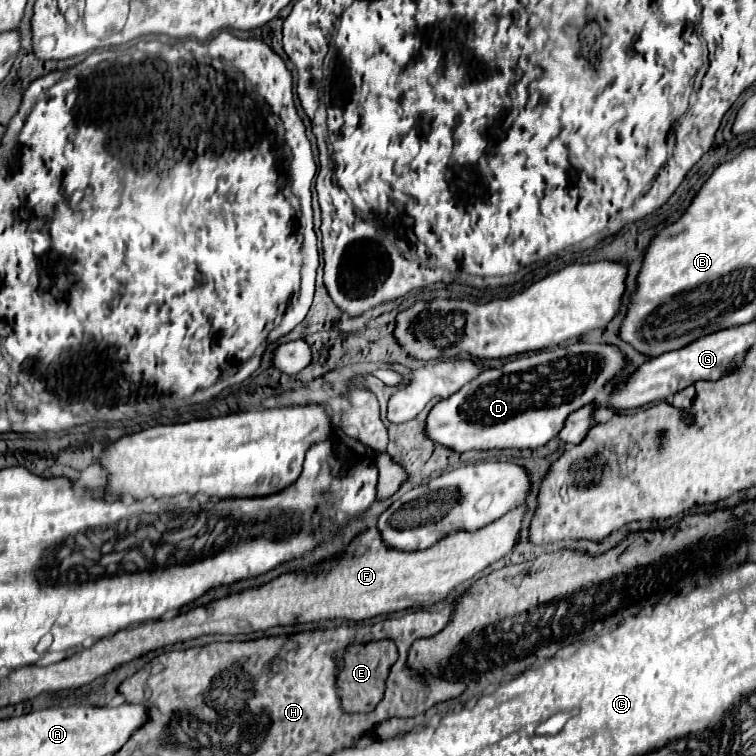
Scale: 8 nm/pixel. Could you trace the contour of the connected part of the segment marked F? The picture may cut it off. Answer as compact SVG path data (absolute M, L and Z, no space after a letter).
M527 506L513 510L511 514L505 514L503 518L499 518L499 522L493 522L491 526L485 526L483 530L477 532L459 532L459 534L451 534L447 538L443 538L441 542L437 542L431 548L425 550L415 550L415 552L405 552L405 550L397 550L391 548L383 542L381 532L373 526L369 530L365 530L361 536L357 536L347 552L341 556L341 560L337 564L331 564L329 570L325 572L317 572L311 576L297 576L297 574L285 574L279 576L267 584L263 584L261 588L255 590L245 590L241 594L231 594L227 598L215 600L211 604L207 604L207 610L195 608L189 610L187 614L171 620L169 624L165 624L167 630L159 630L159 638L155 634L151 634L147 640L143 636L137 638L139 646L165 646L165 644L175 644L175 642L183 642L183 640L191 640L191 638L199 638L203 634L209 632L231 632L231 634L249 634L249 632L257 632L257 630L267 630L273 626L289 626L289 624L297 624L297 622L319 622L319 620L335 620L335 618L343 618L343 620L367 620L367 618L375 618L379 614L391 614L391 612L399 612L399 610L409 610L415 606L431 606L437 604L441 600L445 600L449 596L451 590L455 590L459 584L467 582L469 578L473 578L475 574L483 572L487 566L491 566L493 562L501 560L505 554L513 552L517 542L519 542L519 532L521 532L521 520L527 514Z

